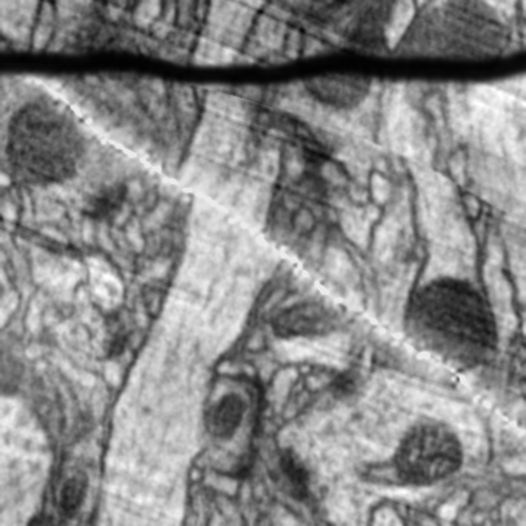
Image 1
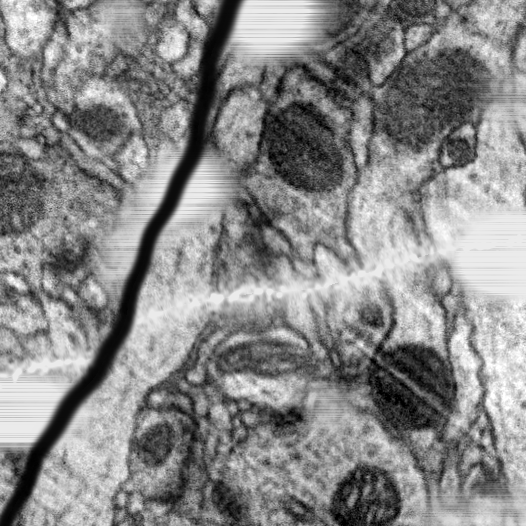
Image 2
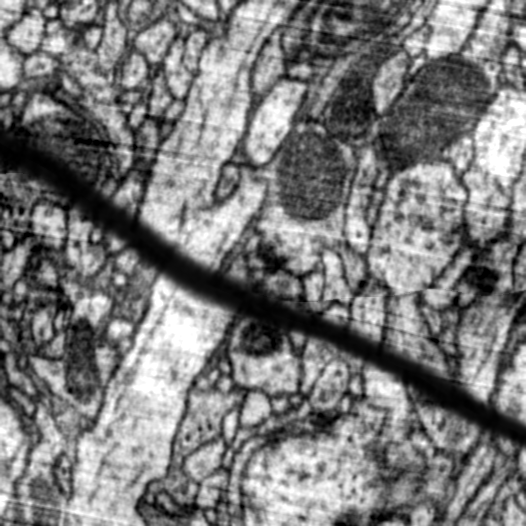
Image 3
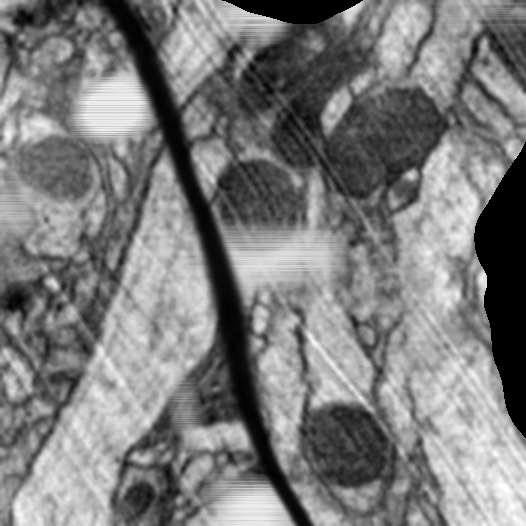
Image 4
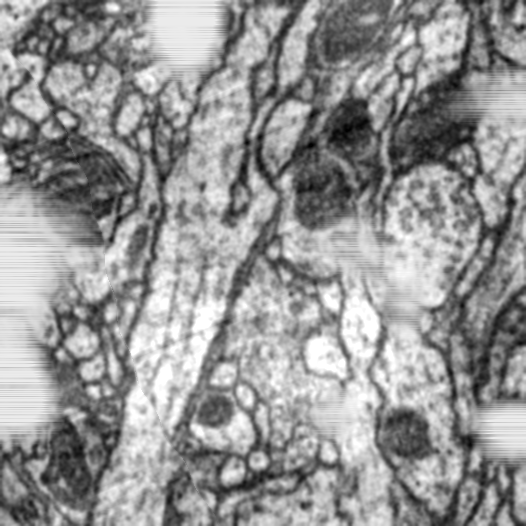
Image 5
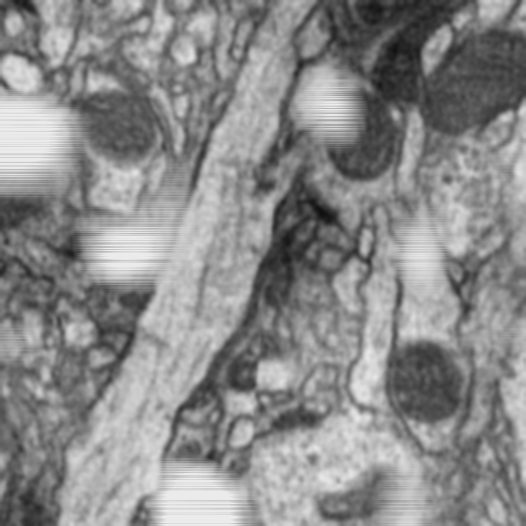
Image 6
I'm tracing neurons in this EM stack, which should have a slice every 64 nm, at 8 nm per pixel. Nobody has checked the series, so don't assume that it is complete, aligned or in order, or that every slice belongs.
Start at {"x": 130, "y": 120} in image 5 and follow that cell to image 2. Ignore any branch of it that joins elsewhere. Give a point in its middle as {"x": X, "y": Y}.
{"x": 172, "y": 37}

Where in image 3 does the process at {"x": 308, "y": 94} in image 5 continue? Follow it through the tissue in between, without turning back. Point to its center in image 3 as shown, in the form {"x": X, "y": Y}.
{"x": 302, "y": 70}

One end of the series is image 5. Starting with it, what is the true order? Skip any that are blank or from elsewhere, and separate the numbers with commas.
5, 3, 6, 4, 1, 2

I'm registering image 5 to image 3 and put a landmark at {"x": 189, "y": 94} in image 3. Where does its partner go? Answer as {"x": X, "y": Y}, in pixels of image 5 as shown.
{"x": 189, "y": 122}

